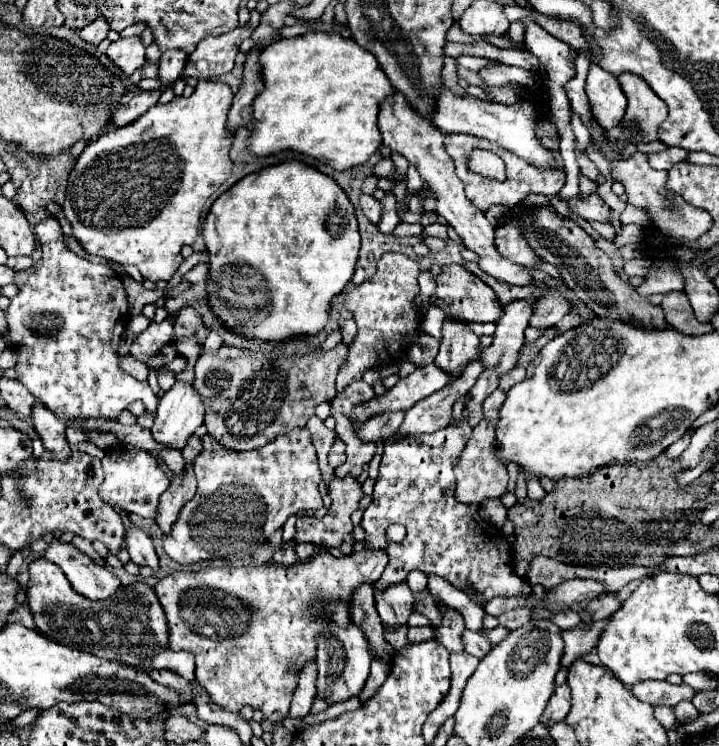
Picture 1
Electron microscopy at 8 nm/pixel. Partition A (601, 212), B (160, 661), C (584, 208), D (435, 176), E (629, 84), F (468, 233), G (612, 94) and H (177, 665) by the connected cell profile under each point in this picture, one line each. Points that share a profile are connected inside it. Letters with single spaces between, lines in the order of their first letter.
A C
B H
D F
E
G

